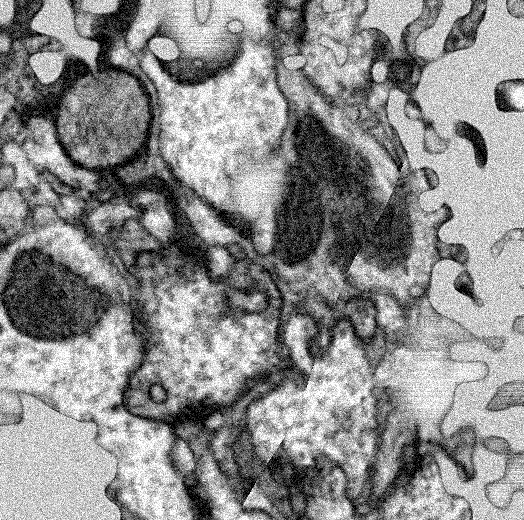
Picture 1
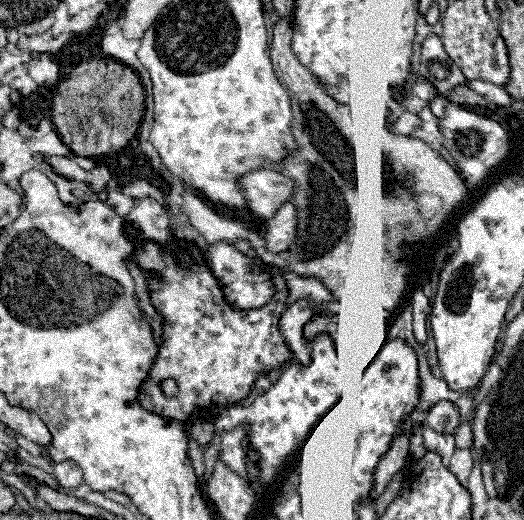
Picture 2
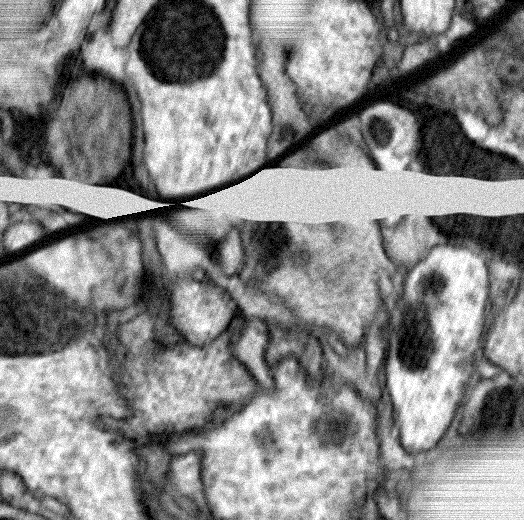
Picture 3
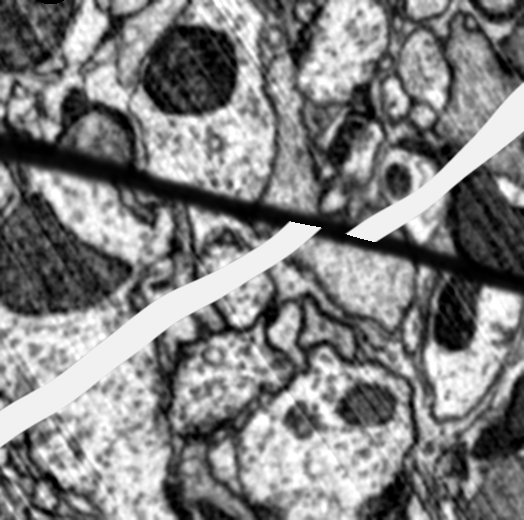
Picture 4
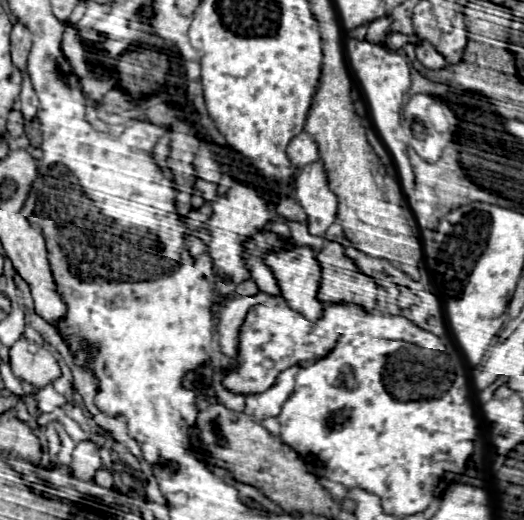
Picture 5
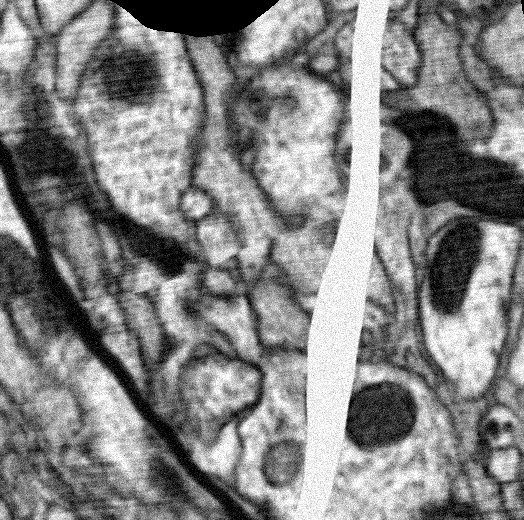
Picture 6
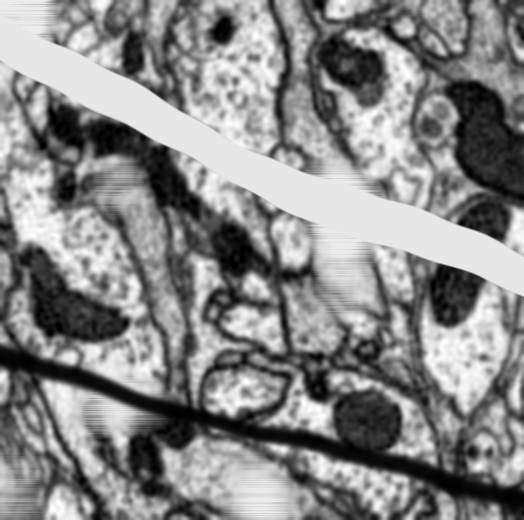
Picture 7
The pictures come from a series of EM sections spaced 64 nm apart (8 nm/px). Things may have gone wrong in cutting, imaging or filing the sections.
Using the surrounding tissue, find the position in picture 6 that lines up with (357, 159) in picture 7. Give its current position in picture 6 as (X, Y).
(271, 196)

